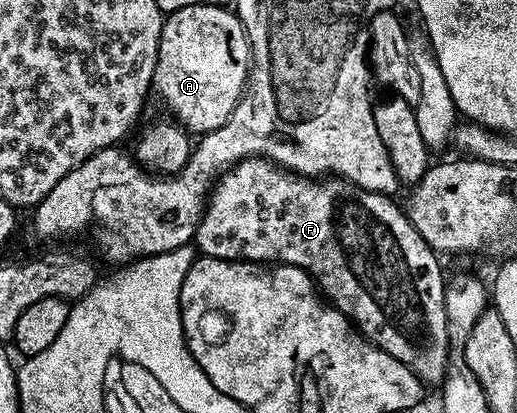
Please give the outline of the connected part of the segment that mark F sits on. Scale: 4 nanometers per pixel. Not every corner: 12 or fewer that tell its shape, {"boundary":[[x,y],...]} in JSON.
{"boundary":[[261,157],[218,176],[202,255],[304,269],[423,384],[447,276],[388,195]]}

